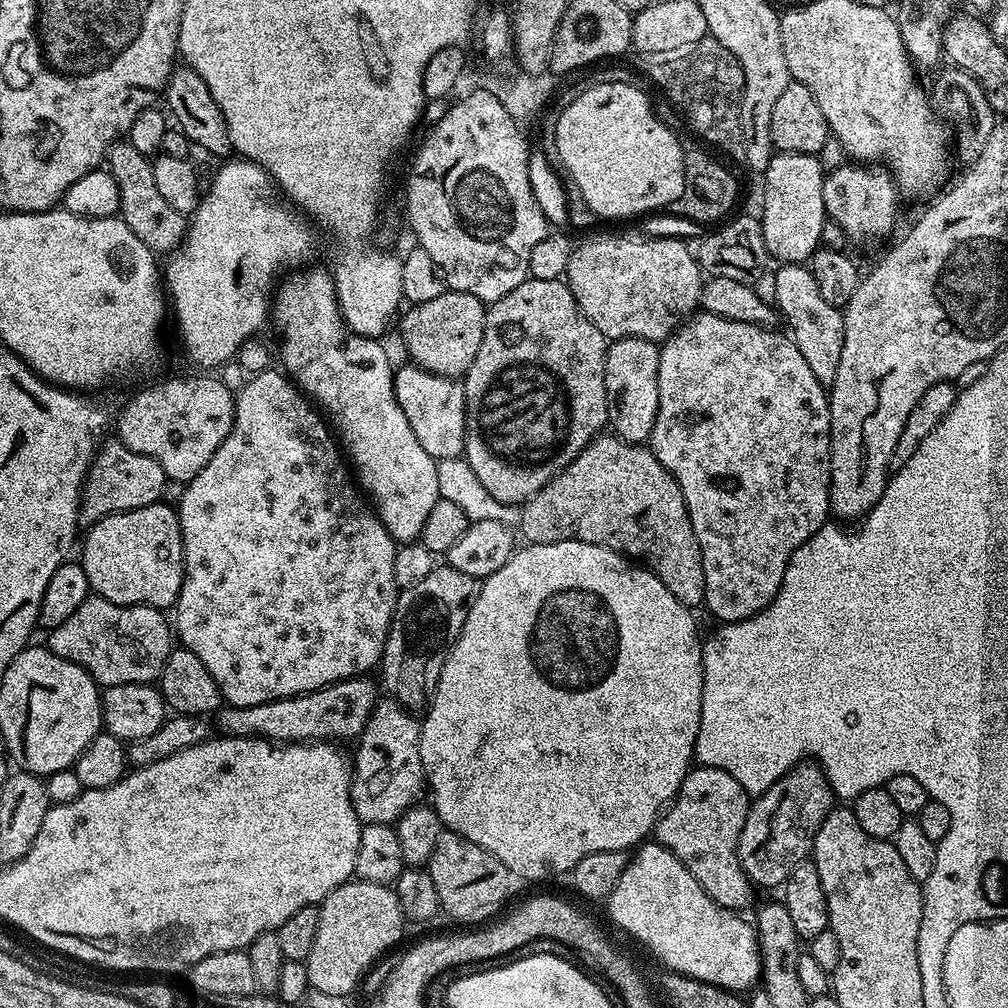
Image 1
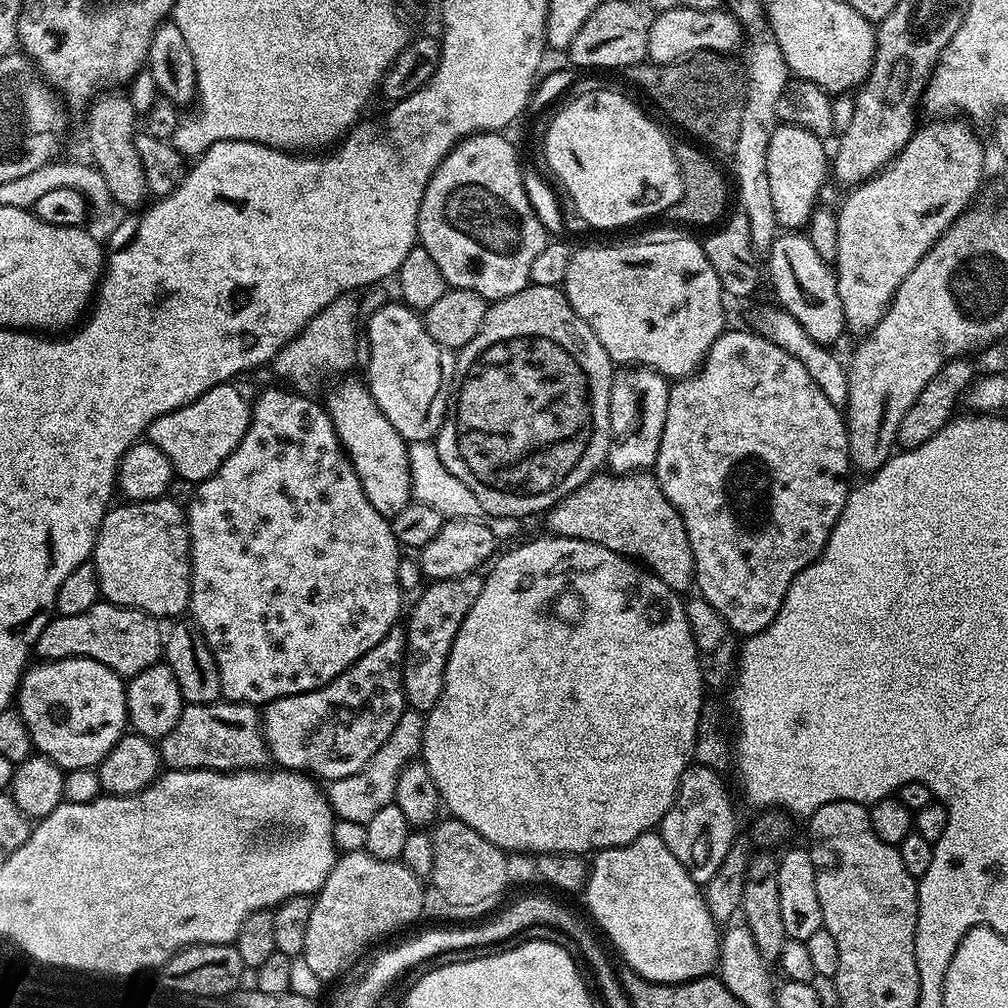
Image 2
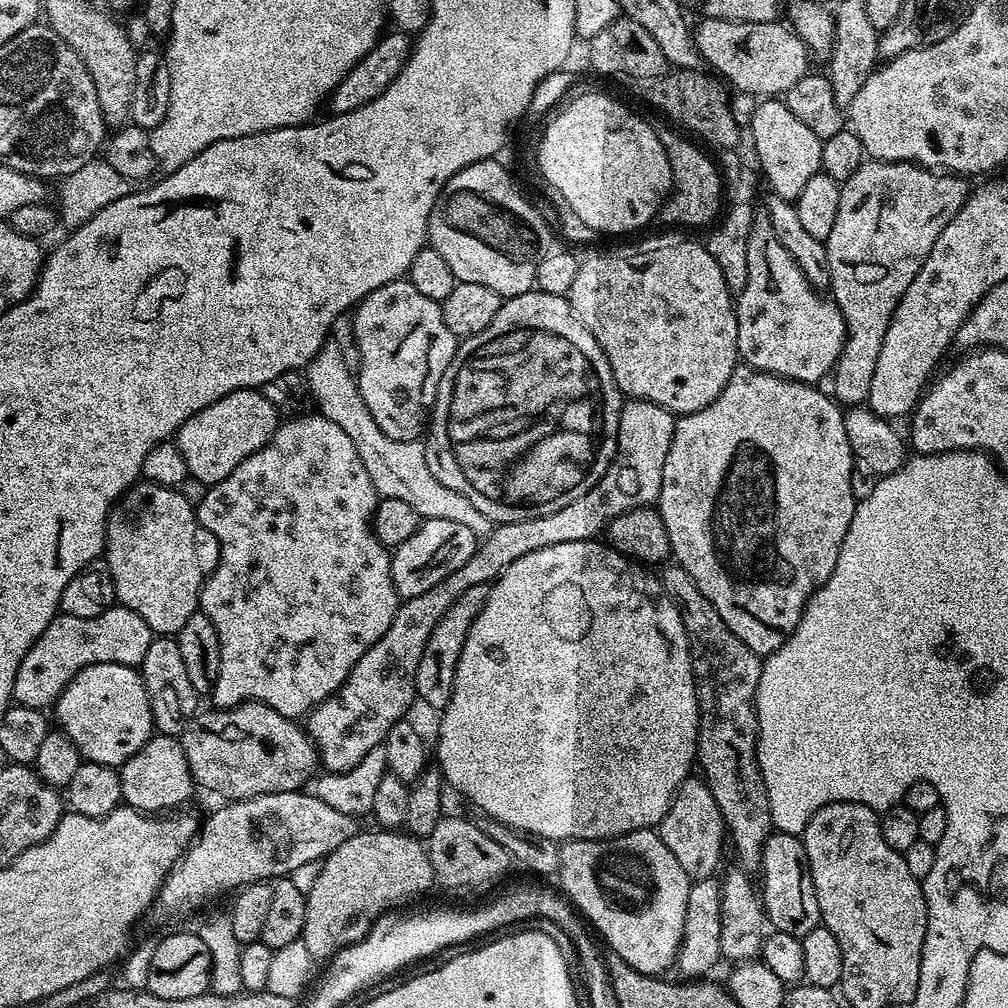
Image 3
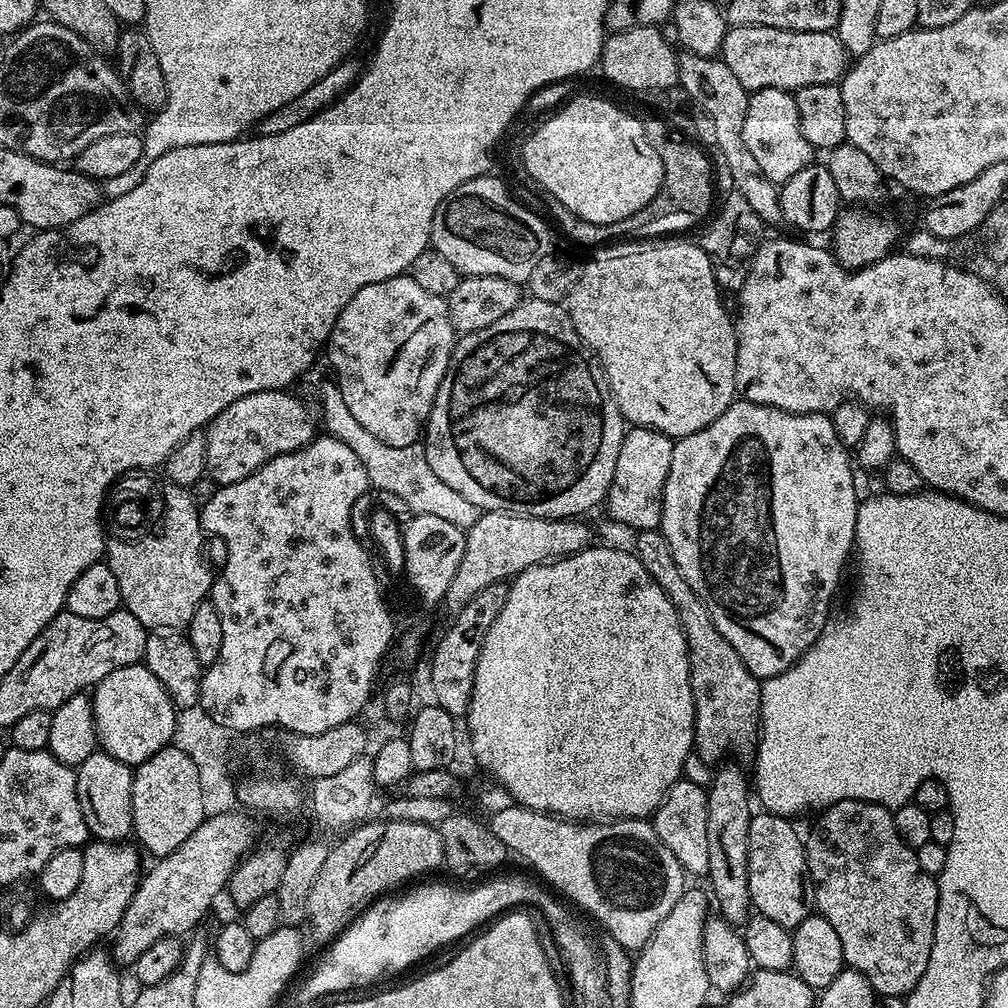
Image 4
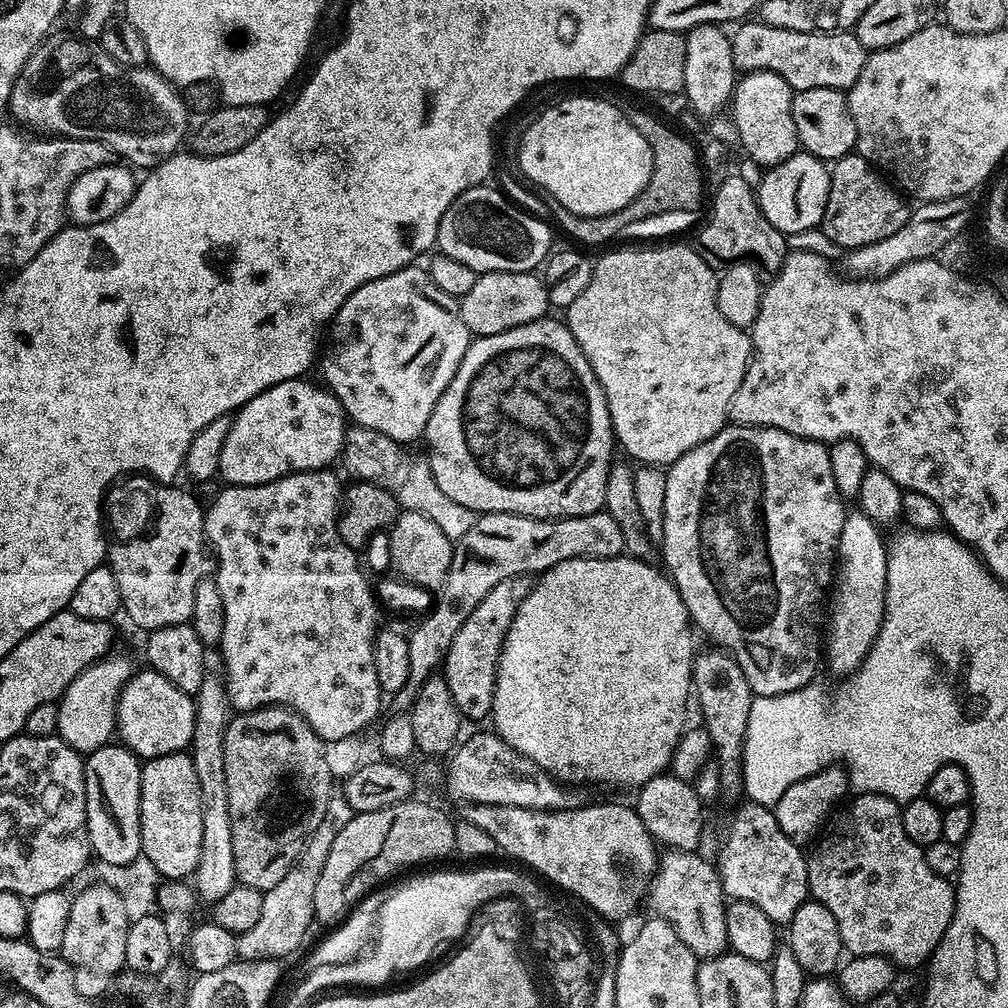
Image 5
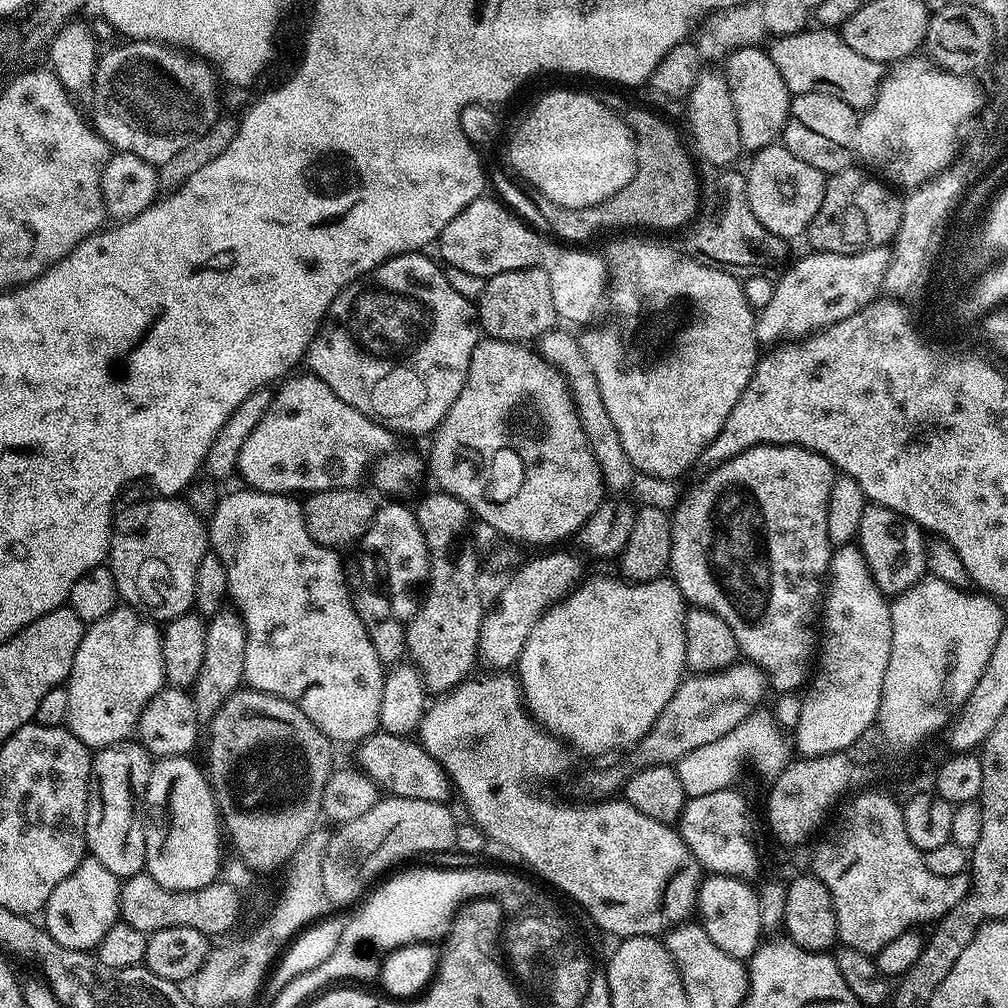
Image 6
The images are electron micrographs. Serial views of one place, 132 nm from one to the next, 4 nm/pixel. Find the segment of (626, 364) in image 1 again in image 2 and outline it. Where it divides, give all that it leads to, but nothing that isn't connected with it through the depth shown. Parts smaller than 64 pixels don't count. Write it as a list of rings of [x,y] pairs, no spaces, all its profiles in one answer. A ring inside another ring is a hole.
[[[624,366],[613,375],[610,390],[610,430],[612,441],[608,451],[607,467],[616,474],[643,472],[651,469],[658,458],[658,446],[662,442],[662,426],[666,426],[666,406],[670,384],[661,372],[643,366]]]

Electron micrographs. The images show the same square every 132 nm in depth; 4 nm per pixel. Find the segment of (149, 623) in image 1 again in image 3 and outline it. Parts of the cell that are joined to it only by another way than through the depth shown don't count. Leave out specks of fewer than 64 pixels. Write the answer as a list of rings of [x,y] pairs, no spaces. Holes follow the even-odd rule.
[[[113,606],[98,614],[98,618],[74,618],[57,614],[36,639],[34,646],[22,658],[18,674],[14,678],[12,698],[16,704],[27,708],[47,709],[64,687],[87,664],[125,664],[136,668],[146,658],[154,633],[134,610]]]

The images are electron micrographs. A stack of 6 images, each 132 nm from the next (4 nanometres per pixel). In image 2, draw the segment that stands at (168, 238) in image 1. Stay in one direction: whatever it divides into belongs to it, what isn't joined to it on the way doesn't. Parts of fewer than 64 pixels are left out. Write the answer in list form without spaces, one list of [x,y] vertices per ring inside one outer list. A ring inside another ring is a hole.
[[[120,90],[105,91],[93,99],[86,115],[88,115],[88,148],[92,151],[91,163],[100,171],[100,176],[106,182],[117,205],[120,203],[122,207],[128,208],[124,210],[139,209],[145,203],[144,196],[147,197],[149,191],[146,174],[142,170],[142,160],[138,158],[136,149],[138,113],[131,104],[130,96]]]

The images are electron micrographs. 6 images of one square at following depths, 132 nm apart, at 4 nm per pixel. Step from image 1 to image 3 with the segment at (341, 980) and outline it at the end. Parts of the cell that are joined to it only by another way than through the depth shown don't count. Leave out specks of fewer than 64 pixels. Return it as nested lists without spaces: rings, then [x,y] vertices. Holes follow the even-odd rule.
[[[375,830],[376,832],[357,831],[338,850],[325,856],[319,865],[320,872],[314,875],[314,886],[306,894],[306,922],[304,923],[303,941],[306,950],[310,950],[313,961],[328,962],[343,948],[362,940],[374,927],[387,908],[396,908],[415,896],[420,896],[428,887],[433,887],[432,863],[428,849],[417,837],[404,830]]]

